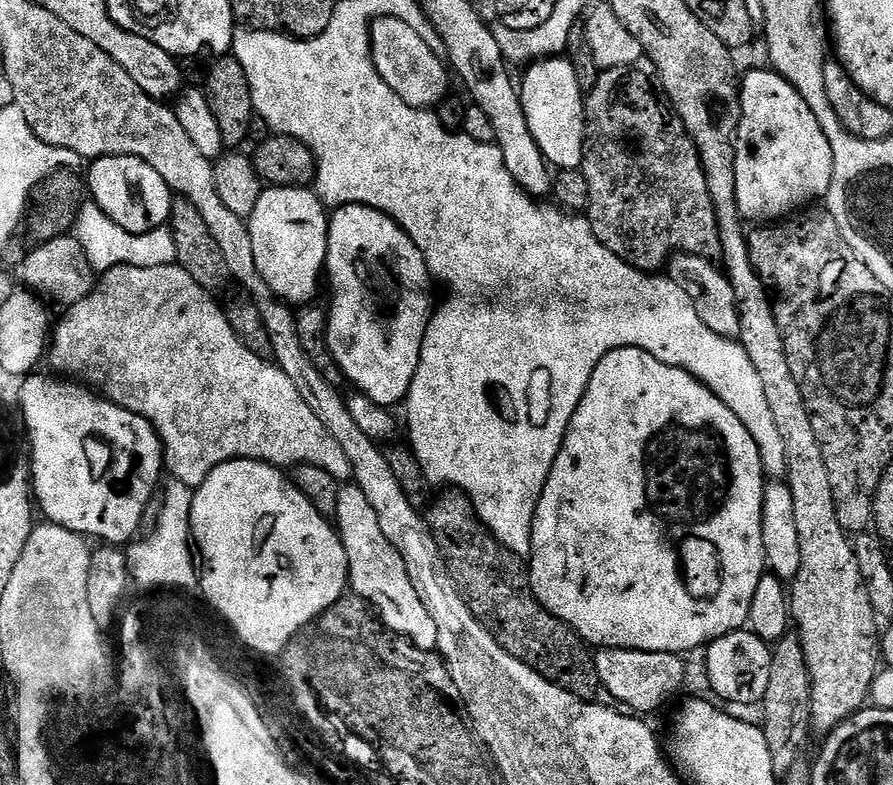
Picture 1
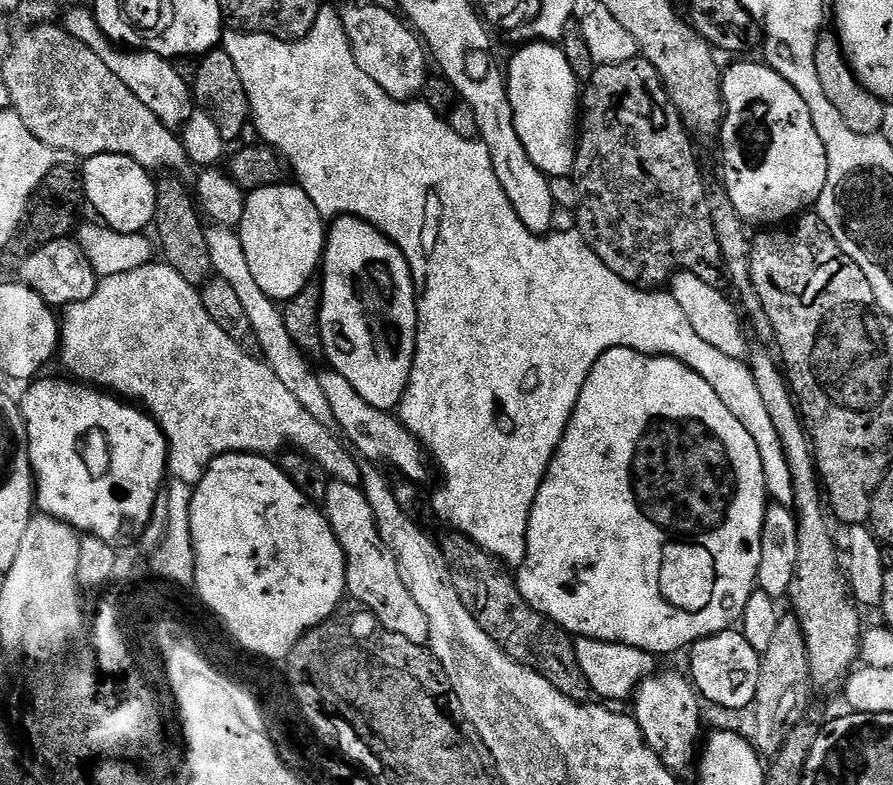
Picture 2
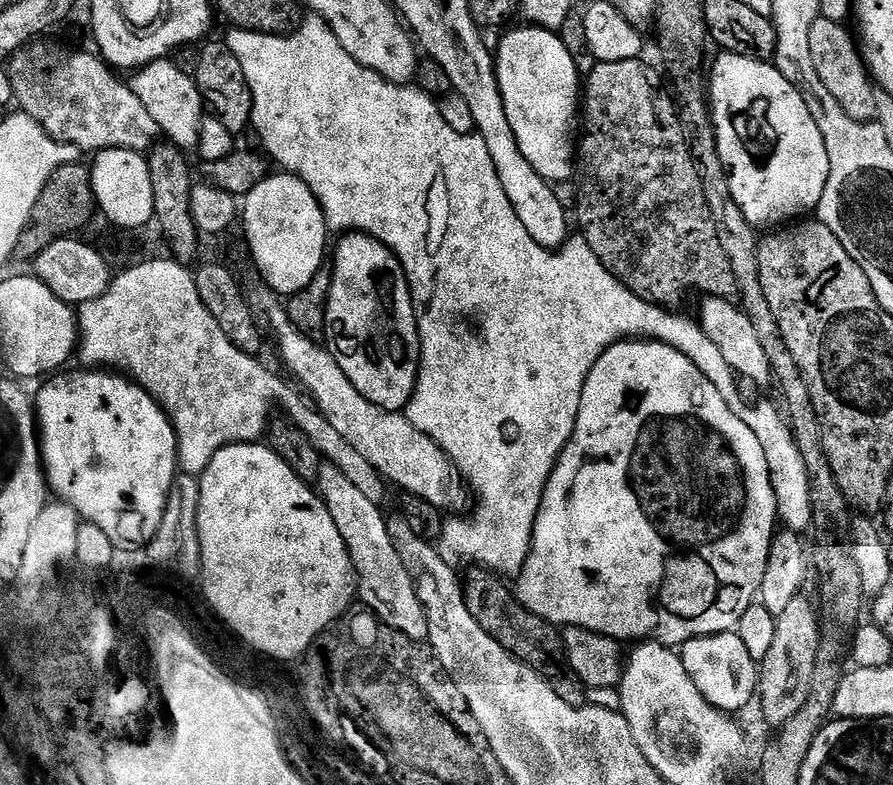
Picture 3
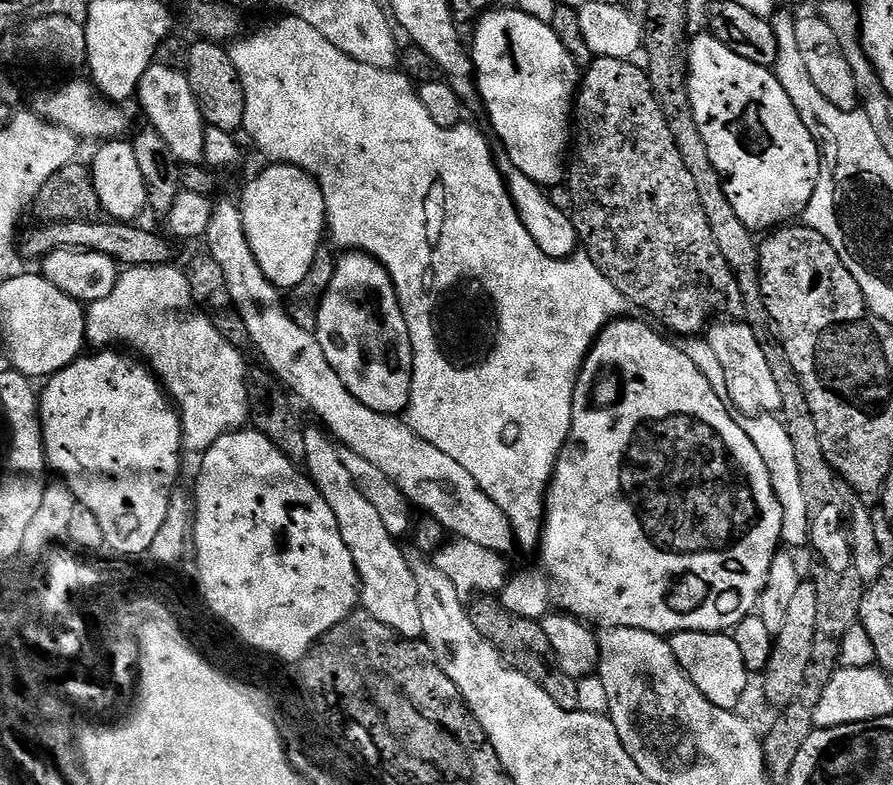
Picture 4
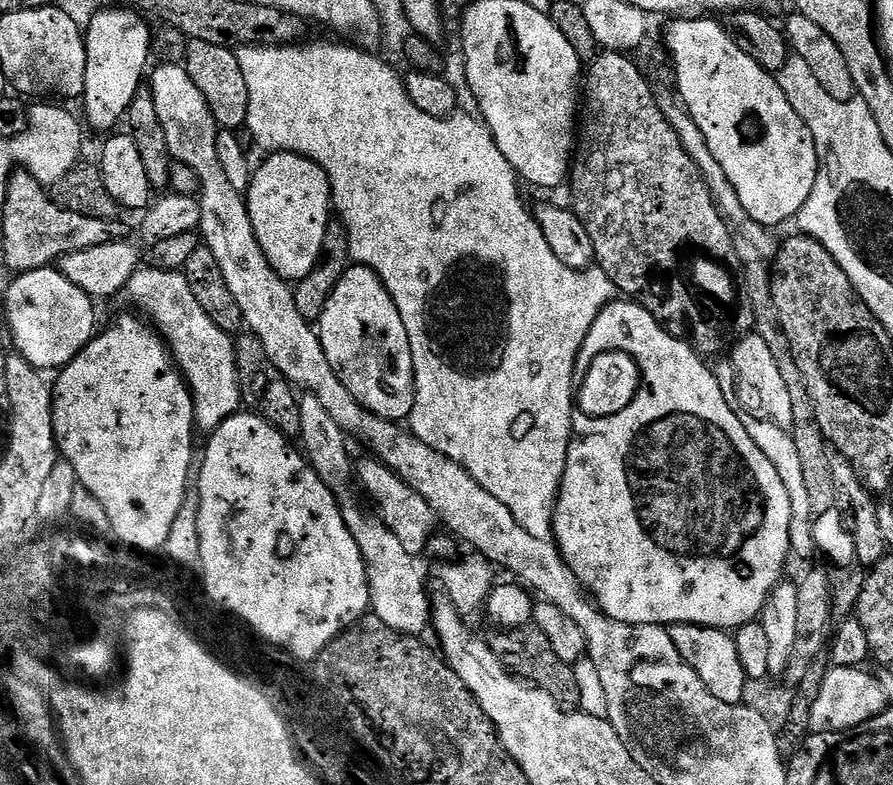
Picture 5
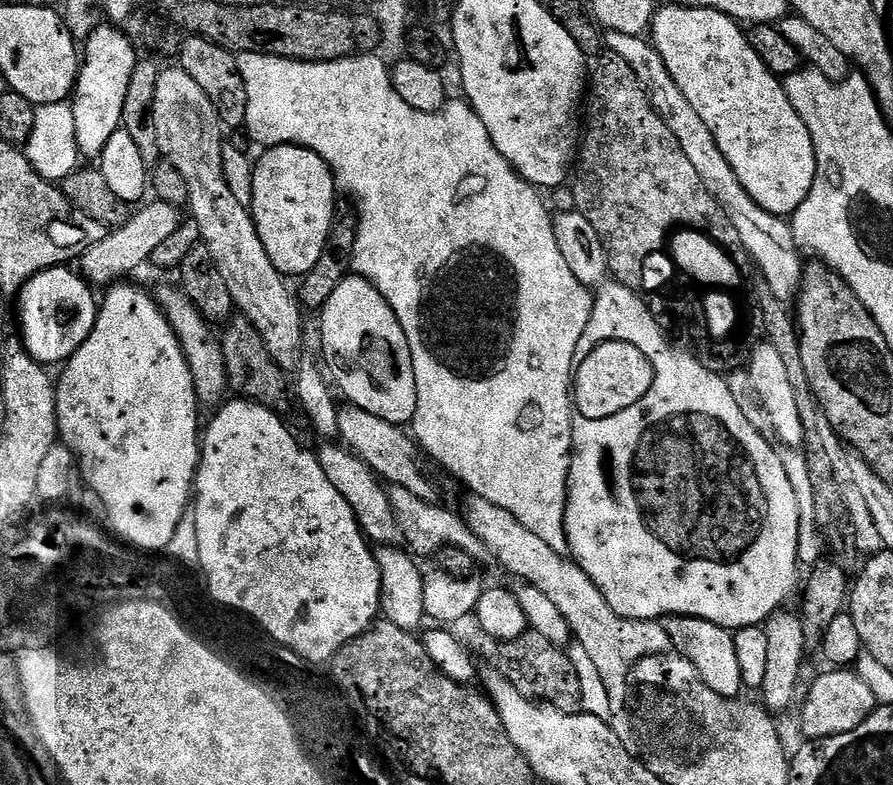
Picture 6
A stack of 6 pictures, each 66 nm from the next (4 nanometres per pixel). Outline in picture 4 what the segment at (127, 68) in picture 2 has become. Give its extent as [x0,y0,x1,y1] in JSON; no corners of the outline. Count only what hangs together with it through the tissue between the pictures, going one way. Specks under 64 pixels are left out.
[138,62,206,165]

